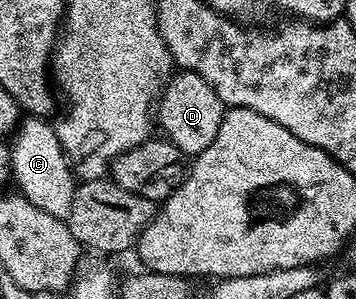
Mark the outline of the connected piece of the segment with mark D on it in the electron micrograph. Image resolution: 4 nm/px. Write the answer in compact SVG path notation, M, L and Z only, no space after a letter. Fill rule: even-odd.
M178 70L165 81L166 89L161 89L160 99L156 104L156 120L162 123L165 139L171 140L179 152L197 154L210 145L220 130L224 105L222 99L212 90L200 74L189 70ZM162 100L162 101L161 101ZM190 152L190 153L189 153Z

